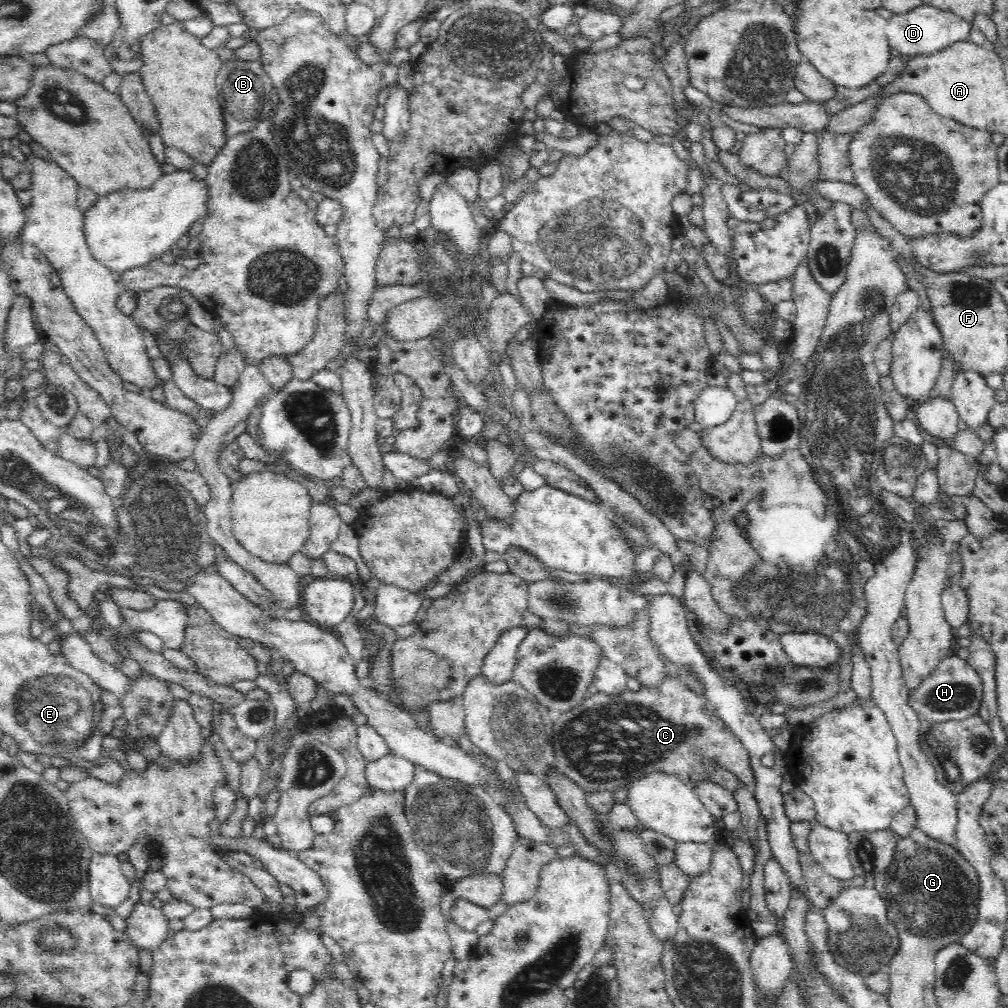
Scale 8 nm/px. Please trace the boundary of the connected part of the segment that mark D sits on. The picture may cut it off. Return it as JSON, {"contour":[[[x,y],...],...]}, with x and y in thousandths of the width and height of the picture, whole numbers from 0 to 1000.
{"contour":[[[911,6],[895,14],[887,14],[880,20],[880,37],[886,50],[901,57],[928,54],[936,48],[960,38],[964,26],[950,15],[925,6]]]}

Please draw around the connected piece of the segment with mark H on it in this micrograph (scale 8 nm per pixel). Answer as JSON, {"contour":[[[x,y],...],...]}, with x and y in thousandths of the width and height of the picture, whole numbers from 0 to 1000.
{"contour":[[[945,650],[936,653],[909,683],[902,686],[901,696],[903,702],[915,713],[940,716],[941,714],[956,714],[956,712],[968,709],[974,689],[974,676],[969,667],[959,655]]]}

